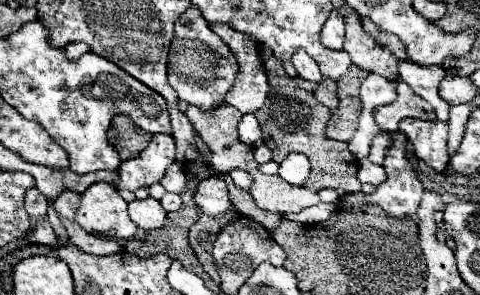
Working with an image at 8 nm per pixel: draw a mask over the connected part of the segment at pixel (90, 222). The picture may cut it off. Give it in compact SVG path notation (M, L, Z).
M96 182L80 198L76 222L88 234L102 234L114 240L128 240L136 234L136 226L128 216L128 202L112 184Z

